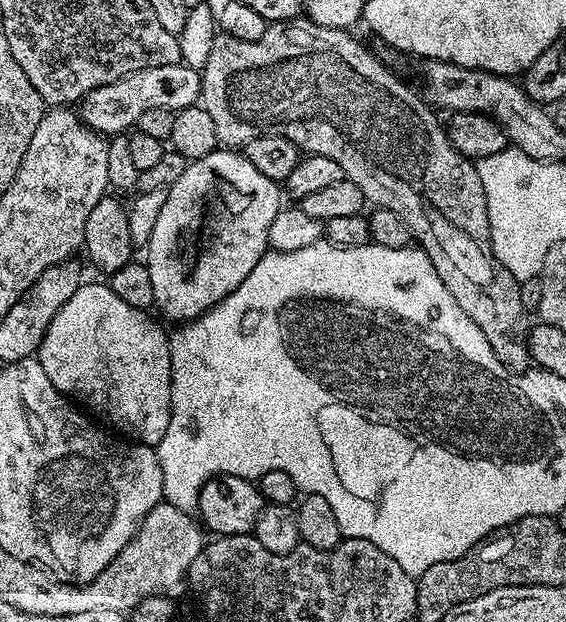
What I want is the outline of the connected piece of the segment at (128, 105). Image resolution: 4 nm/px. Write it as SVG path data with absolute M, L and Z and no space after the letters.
M179 61L175 64L159 64L159 68L139 68L139 72L131 72L111 84L103 84L99 88L95 88L81 99L79 113L81 119L92 130L96 130L99 134L112 136L132 131L137 125L139 116L143 116L143 112L148 112L151 108L167 108L176 112L188 106L196 106L200 101L201 71L194 67L186 66L183 61Z

